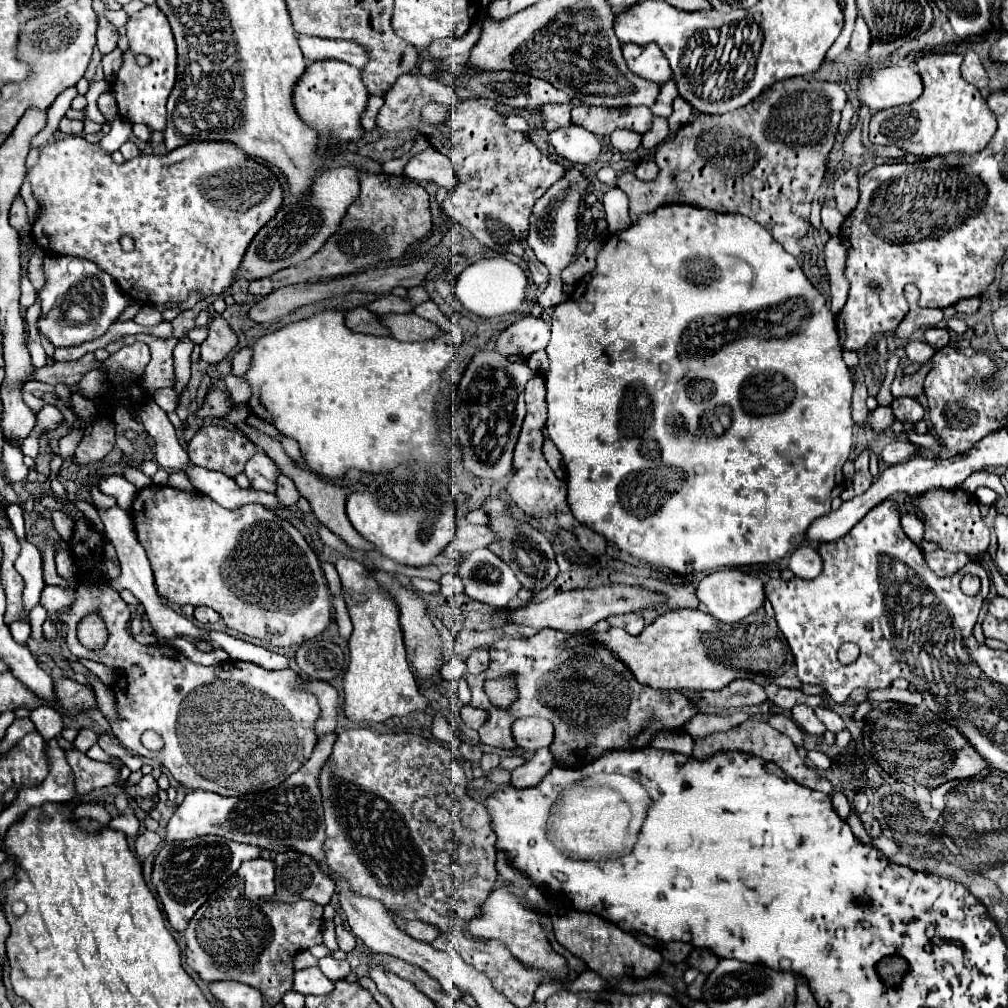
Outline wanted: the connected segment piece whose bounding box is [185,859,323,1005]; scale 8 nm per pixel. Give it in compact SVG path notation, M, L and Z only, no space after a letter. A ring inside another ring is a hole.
M253 859L245 861L241 869L221 887L209 901L205 901L197 913L191 917L185 929L185 957L187 965L193 967L205 983L215 981L239 981L261 989L267 997L269 1005L281 1003L285 991L293 987L293 957L309 949L311 945L321 943L321 927L323 927L323 905L315 901L297 901L297 903L283 903L275 899L275 883L273 883L273 861L267 859Z

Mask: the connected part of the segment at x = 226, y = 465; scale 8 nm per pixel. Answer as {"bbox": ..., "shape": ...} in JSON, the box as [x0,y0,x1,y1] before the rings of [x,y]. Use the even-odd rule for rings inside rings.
{"bbox":[189,425,255,477],"shape":[[[205,425],[189,441],[189,459],[197,467],[221,471],[235,477],[245,461],[255,453],[255,445],[243,435],[223,425]]]}

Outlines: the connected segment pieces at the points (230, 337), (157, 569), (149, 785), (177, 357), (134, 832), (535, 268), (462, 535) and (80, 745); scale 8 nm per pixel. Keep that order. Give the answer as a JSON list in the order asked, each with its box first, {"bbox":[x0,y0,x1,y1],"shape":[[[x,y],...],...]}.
[{"bbox":[201,313,237,365],"shape":[[[215,313],[209,319],[207,329],[209,329],[209,333],[201,345],[201,359],[215,365],[237,345],[237,335],[227,325],[227,321],[223,319],[221,313]]]},{"bbox":[131,485,331,647],"shape":[[[151,485],[133,501],[131,517],[137,541],[147,551],[155,573],[157,591],[175,605],[205,605],[215,609],[229,629],[257,637],[275,647],[301,645],[321,635],[331,623],[331,595],[315,553],[303,535],[285,519],[263,505],[249,503],[241,509],[225,509],[203,493],[183,493],[171,487]]]},{"bbox":[121,775,159,797],"shape":[[[143,775],[143,779],[137,785],[129,785],[129,783],[121,783],[121,787],[131,795],[131,797],[151,797],[159,791],[157,781],[153,775]]]},{"bbox":[173,337,193,395],"shape":[[[181,337],[179,343],[173,349],[173,361],[175,361],[175,391],[181,395],[183,387],[187,385],[191,377],[191,351],[193,351],[193,341],[189,337]]]},{"bbox":[108,815,140,837],"shape":[[[121,815],[113,818],[108,826],[114,830],[123,832],[128,837],[136,837],[139,834],[140,821],[135,815]]]},{"bbox":[525,253,549,285],"shape":[[[525,253],[525,261],[529,261],[529,271],[531,271],[531,277],[533,277],[533,283],[535,285],[545,285],[547,283],[547,277],[549,277],[549,269],[537,261],[537,257],[533,253]]]},{"bbox":[445,525,499,555],"shape":[[[457,525],[455,529],[455,539],[449,543],[449,547],[445,549],[445,553],[463,553],[469,555],[475,549],[483,549],[489,547],[491,543],[495,543],[499,537],[493,529],[485,527],[485,525]]]},{"bbox":[75,729,99,753],"shape":[[[81,729],[79,735],[77,735],[77,739],[75,739],[75,747],[85,753],[85,751],[89,751],[97,741],[99,741],[99,733],[97,733],[97,731],[93,731],[93,729]]]}]

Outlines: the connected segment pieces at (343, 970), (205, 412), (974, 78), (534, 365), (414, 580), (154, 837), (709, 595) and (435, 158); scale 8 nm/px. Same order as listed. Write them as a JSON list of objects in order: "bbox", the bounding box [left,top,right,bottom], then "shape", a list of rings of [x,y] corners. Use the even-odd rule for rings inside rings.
[{"bbox":[319,957,351,981],"shape":[[[323,957],[319,959],[319,969],[331,979],[331,981],[339,981],[345,979],[351,973],[351,967],[347,961],[337,961],[333,957]]]},{"bbox":[199,389,233,417],"shape":[[[215,389],[207,393],[207,399],[199,411],[201,417],[225,417],[233,409],[233,401],[227,397],[227,391]]]},{"bbox":[961,49,987,89],"shape":[[[967,49],[963,55],[963,63],[961,63],[961,73],[963,77],[975,85],[977,89],[983,89],[987,85],[987,73],[981,65],[981,59],[977,57],[977,53],[973,49]]]},{"bbox":[528,350,549,375],"shape":[[[540,350],[531,355],[528,360],[531,370],[547,375],[549,372],[549,359],[545,350]]]},{"bbox":[411,577,439,593],"shape":[[[411,577],[411,587],[417,593],[437,593],[439,591],[439,583],[431,581],[431,579],[421,579],[421,577]]]},{"bbox":[135,831,161,859],"shape":[[[145,831],[145,833],[141,833],[141,835],[135,839],[135,853],[137,853],[137,857],[141,857],[141,859],[149,857],[149,855],[159,847],[159,843],[161,843],[159,833],[155,833],[155,831]]]},{"bbox":[697,569,765,623],"shape":[[[721,569],[721,571],[713,571],[711,575],[699,581],[697,599],[703,603],[707,613],[711,613],[715,619],[723,623],[735,623],[747,617],[749,613],[753,613],[757,607],[761,607],[765,601],[765,593],[763,593],[763,583],[757,577],[737,569]]]},{"bbox":[403,147,457,189],"shape":[[[435,147],[425,149],[419,155],[413,155],[405,169],[403,175],[409,177],[411,181],[433,181],[445,189],[455,189],[457,187],[457,173],[453,173],[453,163],[449,157],[445,157],[441,151]]]}]

